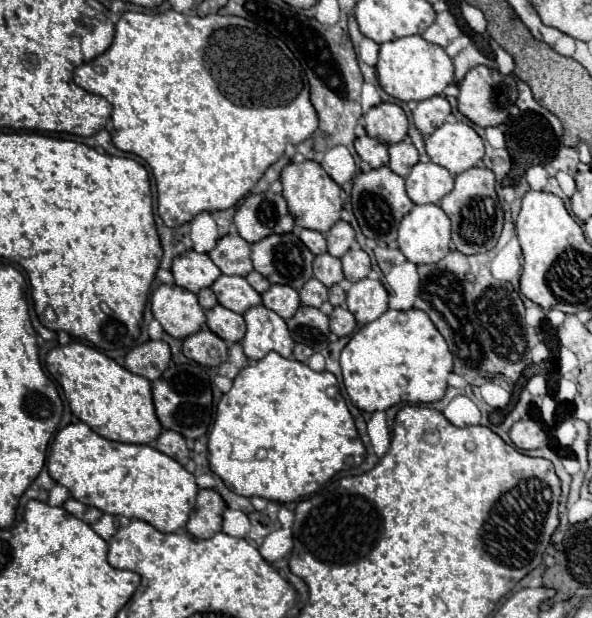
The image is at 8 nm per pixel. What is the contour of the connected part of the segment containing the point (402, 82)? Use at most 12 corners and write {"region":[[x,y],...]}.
{"region":[[420,35],[380,45],[376,73],[408,103],[440,95],[454,65]]}

